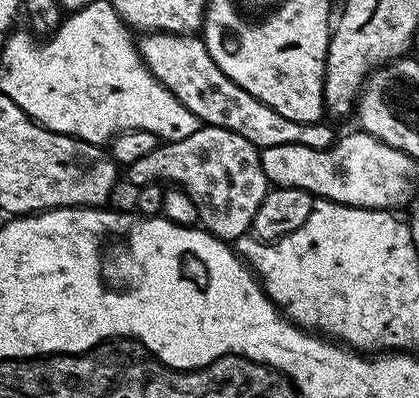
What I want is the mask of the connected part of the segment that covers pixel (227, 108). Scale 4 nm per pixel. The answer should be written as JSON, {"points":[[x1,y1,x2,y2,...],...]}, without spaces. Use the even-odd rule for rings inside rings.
{"points":[[142,33,136,44,150,74,164,83,164,87,168,87,168,91,172,91,172,95,176,95,176,99,180,99,180,103,184,103,184,107,188,107,188,111,192,111,203,126,236,132,260,150,276,147,280,143,300,143,304,147,328,149,336,140,336,133,326,123,292,123,292,119,284,119,284,115,248,95,244,87,232,83,232,79,216,67,212,55,208,55,208,47,201,36,193,33]]}

